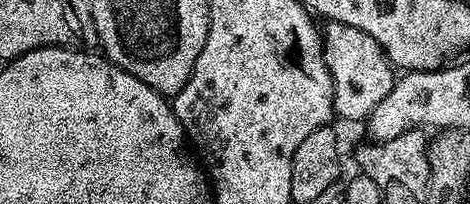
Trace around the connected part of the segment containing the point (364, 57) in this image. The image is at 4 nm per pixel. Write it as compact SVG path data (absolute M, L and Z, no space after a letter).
M326 22L321 27L320 33L322 35L322 55L334 85L334 113L339 119L342 117L346 122L365 123L372 108L376 108L376 104L380 100L384 100L384 96L388 96L388 92L392 92L396 81L395 67L380 48L380 44L376 44L376 40L372 40L372 36L368 36L368 32L360 32L360 28L352 28L352 24Z

